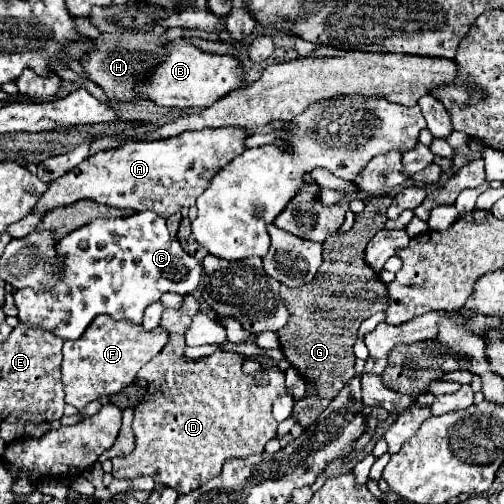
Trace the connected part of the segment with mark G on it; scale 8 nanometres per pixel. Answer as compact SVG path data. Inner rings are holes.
M391 197L369 199L365 209L355 215L353 229L347 233L339 233L335 239L329 241L329 245L323 245L323 265L319 267L313 283L299 289L281 287L281 299L291 317L287 321L287 327L277 331L279 345L291 367L295 367L305 381L317 387L315 393L305 395L293 407L291 415L301 427L309 427L327 407L317 405L317 401L331 401L344 384L355 376L353 343L357 341L357 329L361 321L377 311L387 309L385 283L381 283L379 275L365 263L365 247L369 239L385 227L383 215L389 205Z

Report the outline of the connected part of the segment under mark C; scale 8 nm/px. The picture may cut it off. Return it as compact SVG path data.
M153 211L117 219L99 217L59 239L55 249L63 277L51 289L17 291L15 305L21 323L41 327L63 341L79 339L97 315L141 324L149 303L159 301L167 291L193 293L203 277L201 263L183 249L177 237L171 237L165 219Z

